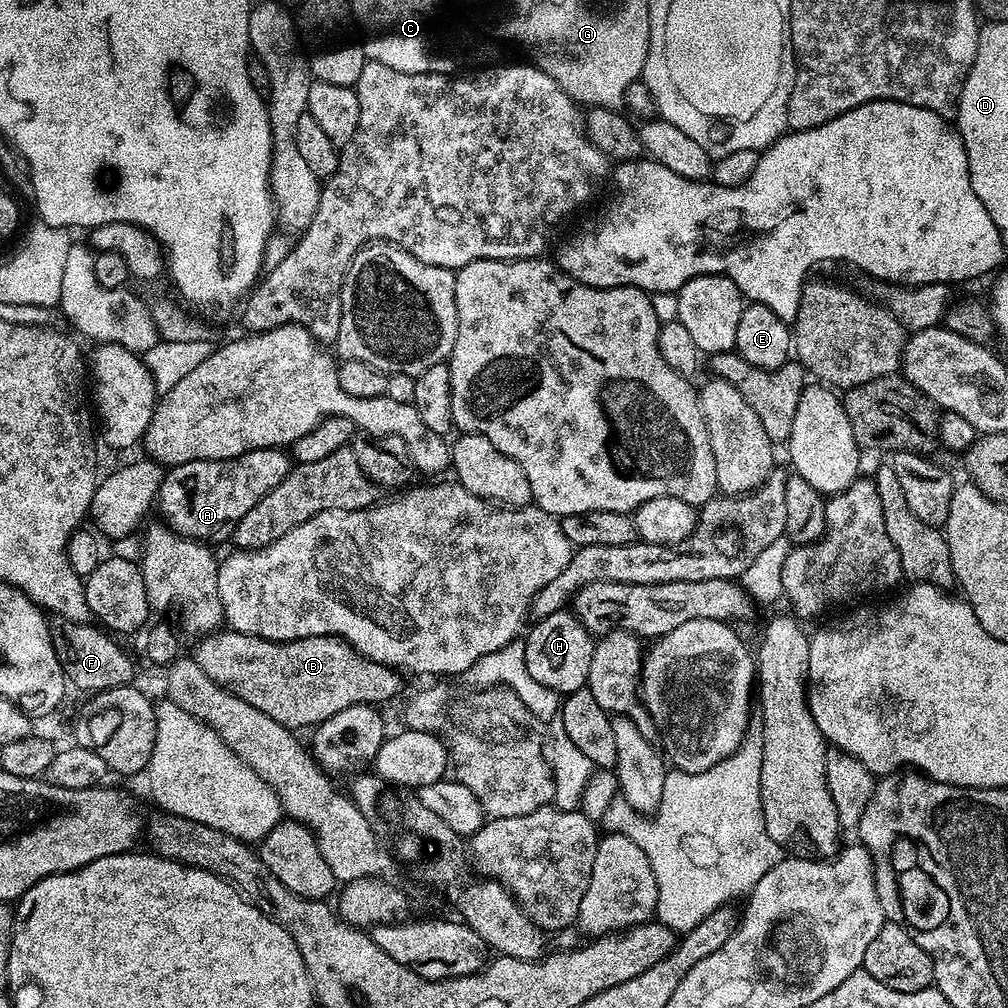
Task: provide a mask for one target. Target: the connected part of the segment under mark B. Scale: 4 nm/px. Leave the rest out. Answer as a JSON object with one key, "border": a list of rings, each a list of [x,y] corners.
{"border":[[[217,630],[197,639],[195,644],[195,662],[209,678],[250,703],[255,709],[262,710],[262,714],[274,718],[274,722],[293,730],[308,727],[311,729],[326,718],[338,714],[338,710],[346,710],[346,706],[384,706],[387,700],[394,699],[404,688],[405,677],[397,669],[387,668],[384,664],[366,658],[357,648],[351,648],[338,636],[311,636],[279,642],[261,636],[250,636],[246,632]]]}

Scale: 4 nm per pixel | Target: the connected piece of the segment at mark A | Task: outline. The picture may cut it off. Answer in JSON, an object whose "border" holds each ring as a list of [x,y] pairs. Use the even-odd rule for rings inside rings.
{"border":[[[263,448],[229,460],[195,460],[169,467],[164,474],[155,503],[163,523],[180,536],[201,542],[231,541],[238,522],[286,478],[294,461],[284,448]]]}

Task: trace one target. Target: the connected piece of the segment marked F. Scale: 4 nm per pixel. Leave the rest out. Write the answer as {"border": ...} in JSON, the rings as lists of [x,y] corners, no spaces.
{"border":[[[52,616],[50,627],[52,630],[52,645],[54,646],[54,654],[58,654],[58,662],[64,671],[65,681],[69,685],[72,684],[76,688],[81,688],[87,694],[95,694],[97,692],[106,692],[110,688],[123,688],[131,685],[132,680],[136,676],[136,664],[132,661],[132,656],[119,644],[115,635],[109,634],[101,627],[95,626],[93,623],[79,624],[73,620],[67,620],[61,616]]]}

